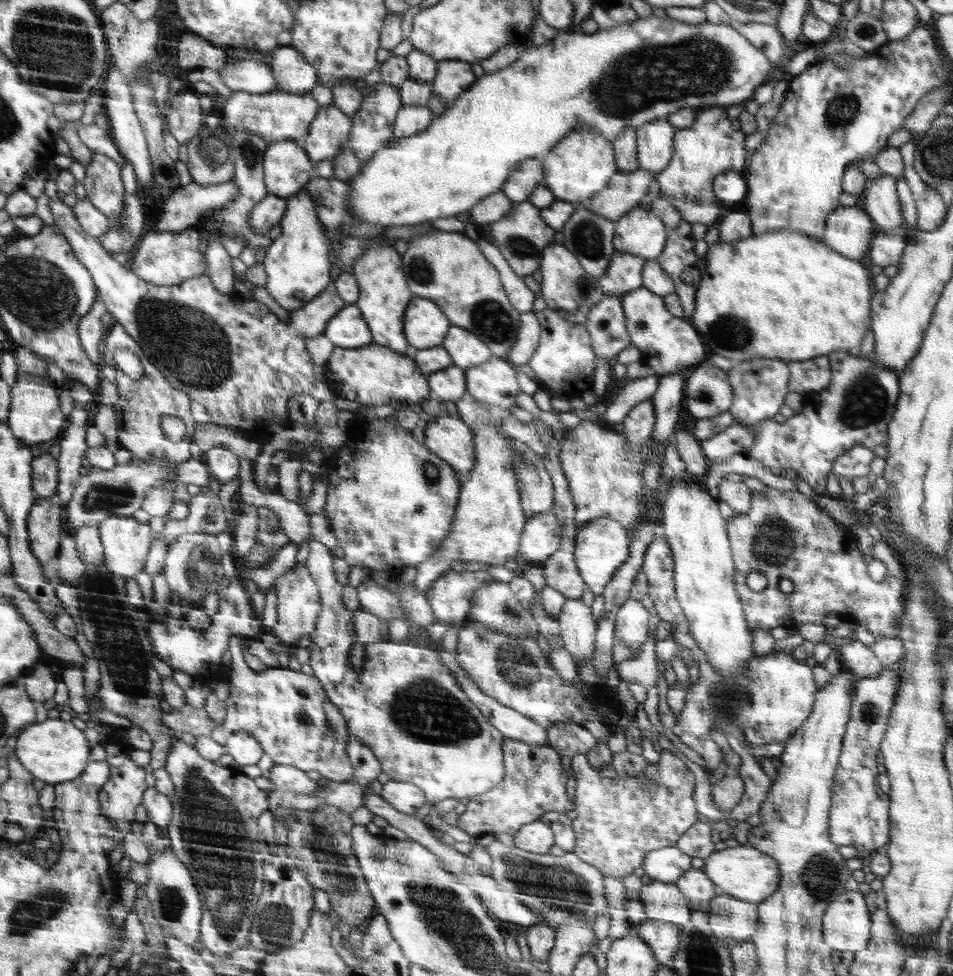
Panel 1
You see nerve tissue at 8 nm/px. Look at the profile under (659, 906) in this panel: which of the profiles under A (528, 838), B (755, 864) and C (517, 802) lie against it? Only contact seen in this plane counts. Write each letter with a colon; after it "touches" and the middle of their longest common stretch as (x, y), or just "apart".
A: apart
B: apart
C: apart

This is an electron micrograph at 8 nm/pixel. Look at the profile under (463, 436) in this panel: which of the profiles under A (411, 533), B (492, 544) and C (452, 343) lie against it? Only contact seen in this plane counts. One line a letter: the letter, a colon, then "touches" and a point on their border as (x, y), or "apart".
A: touches (440, 457)
B: touches (474, 443)
C: apart

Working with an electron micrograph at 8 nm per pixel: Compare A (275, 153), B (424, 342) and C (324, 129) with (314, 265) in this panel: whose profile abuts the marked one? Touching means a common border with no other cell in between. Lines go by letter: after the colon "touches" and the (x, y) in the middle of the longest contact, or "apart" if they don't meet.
A: touches (296, 193)
B: apart
C: apart

